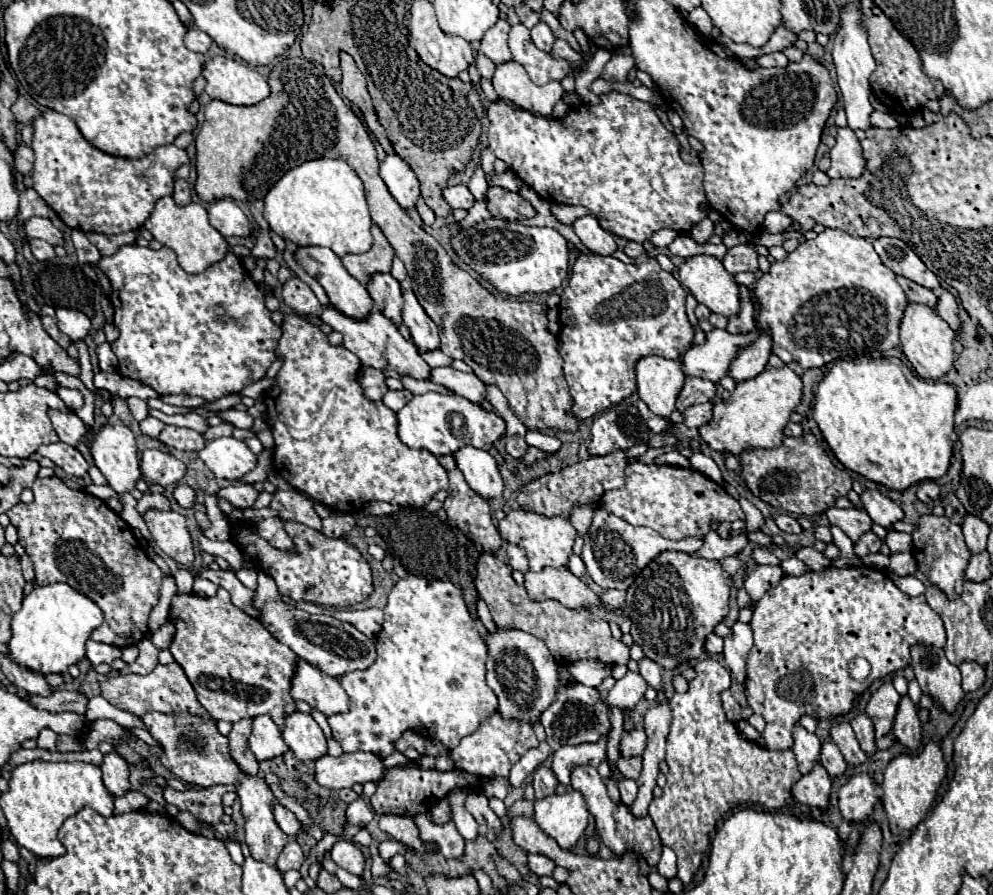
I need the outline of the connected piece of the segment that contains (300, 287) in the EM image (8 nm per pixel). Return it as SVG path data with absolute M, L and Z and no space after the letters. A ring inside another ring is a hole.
M292 277L284 283L282 299L298 315L320 315L322 313L322 305L316 299L314 291L298 277Z

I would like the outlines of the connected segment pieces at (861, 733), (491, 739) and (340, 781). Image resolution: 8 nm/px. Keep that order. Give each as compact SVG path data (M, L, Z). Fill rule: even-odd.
M858 713L858 715L852 717L850 725L852 725L852 729L856 733L856 739L858 739L860 747L864 749L864 753L874 753L876 751L876 743L874 743L872 721L864 713Z
M496 711L492 717L488 717L488 721L480 723L480 729L476 729L476 733L470 733L468 737L464 737L460 741L460 745L450 751L450 757L454 759L456 767L466 771L466 773L480 775L480 777L498 775L498 777L508 779L508 773L510 773L512 765L516 761L520 761L520 757L528 749L534 749L536 745L540 745L540 743L536 739L530 723L516 721L516 719L506 719Z
M342 753L340 757L324 755L316 761L316 781L328 789L352 787L356 783L382 779L382 761L374 753Z

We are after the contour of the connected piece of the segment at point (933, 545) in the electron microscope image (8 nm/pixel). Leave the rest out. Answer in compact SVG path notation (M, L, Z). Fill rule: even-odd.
M922 515L918 519L918 527L912 533L912 553L918 563L918 569L928 577L932 585L938 585L948 599L956 599L962 593L964 583L964 569L970 559L970 549L964 543L964 535L960 525L948 521L948 517L936 517L936 515Z

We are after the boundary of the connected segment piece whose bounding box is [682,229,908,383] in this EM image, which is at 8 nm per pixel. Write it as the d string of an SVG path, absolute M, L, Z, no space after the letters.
M824 229L816 239L800 243L800 247L786 255L784 261L774 261L770 271L754 281L754 295L758 299L758 323L748 333L728 333L726 329L712 329L706 335L706 343L692 345L684 355L684 373L690 377L702 377L718 383L726 377L730 363L740 355L742 349L752 345L762 333L772 337L772 353L784 363L796 361L802 369L822 367L836 359L854 359L858 355L882 353L898 347L898 329L904 307L908 303L902 287L896 281L896 273L888 269L872 247L870 239L852 237L840 229Z

